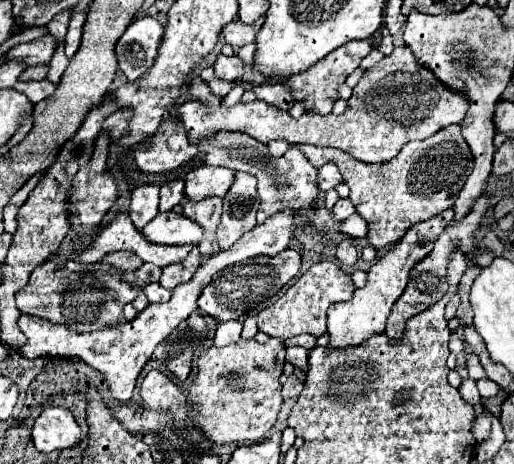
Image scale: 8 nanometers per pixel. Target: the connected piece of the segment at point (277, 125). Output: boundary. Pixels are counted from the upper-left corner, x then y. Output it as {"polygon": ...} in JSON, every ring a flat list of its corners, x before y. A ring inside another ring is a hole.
{"polygon":[[395,46,389,56,363,72,361,80,353,88,353,96,347,100,345,112,339,116,323,116,307,110,303,116,293,120,289,112,261,100,235,104,231,108,217,106,213,112,205,112,205,108,197,102,185,102,177,106,177,114,181,114,189,140,201,140,217,130,237,131,245,132,263,144,287,140,289,144,301,142,313,146,333,146,361,162,381,164,397,156,407,142,425,140,449,124,461,124,467,108,469,98,463,92,451,90,439,82,429,68,419,66,409,46]]}

